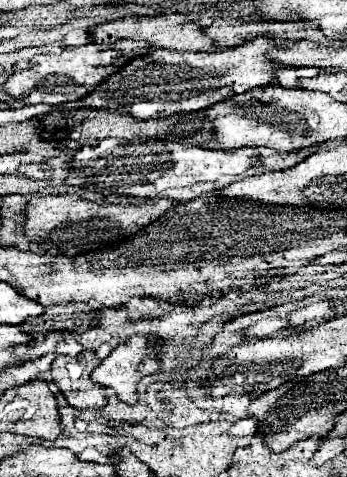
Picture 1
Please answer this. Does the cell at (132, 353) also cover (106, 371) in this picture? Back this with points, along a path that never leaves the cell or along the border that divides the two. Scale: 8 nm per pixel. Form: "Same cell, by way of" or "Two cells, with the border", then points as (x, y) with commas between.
Same cell, by way of (117, 357)

